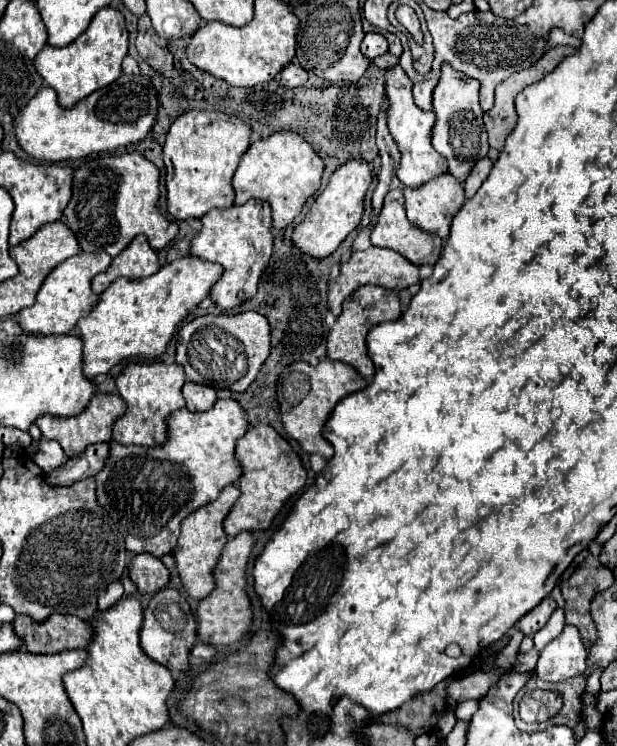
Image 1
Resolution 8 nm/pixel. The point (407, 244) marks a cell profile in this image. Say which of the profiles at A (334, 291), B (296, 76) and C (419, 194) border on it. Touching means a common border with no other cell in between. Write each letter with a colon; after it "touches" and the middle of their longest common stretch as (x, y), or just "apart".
A: touches (397, 253)
B: apart
C: touches (412, 223)

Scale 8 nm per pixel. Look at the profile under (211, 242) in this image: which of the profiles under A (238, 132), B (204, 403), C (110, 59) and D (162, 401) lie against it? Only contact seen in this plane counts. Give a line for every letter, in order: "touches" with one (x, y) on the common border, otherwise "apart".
A: touches (217, 207)
B: apart
C: apart
D: apart

